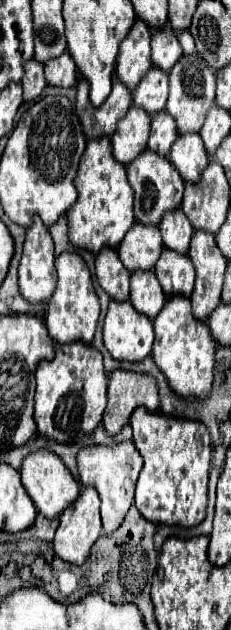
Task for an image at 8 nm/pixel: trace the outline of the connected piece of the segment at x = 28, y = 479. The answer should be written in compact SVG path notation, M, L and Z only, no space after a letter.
M42 449L42 451L30 453L24 459L24 463L22 463L20 475L22 475L22 485L26 487L26 493L34 501L38 513L42 513L48 519L58 517L80 495L80 483L72 477L72 473L66 469L66 465L62 463L62 459L58 455L54 455L52 451Z

